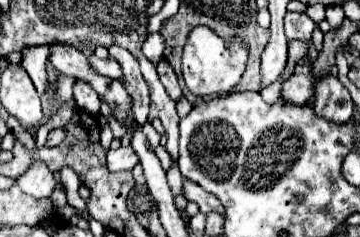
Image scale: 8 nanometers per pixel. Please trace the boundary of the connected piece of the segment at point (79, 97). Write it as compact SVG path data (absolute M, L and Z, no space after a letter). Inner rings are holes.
M76 81L74 83L74 99L76 99L76 105L82 107L86 113L98 115L98 111L100 111L100 97L88 83L84 83L84 81Z

